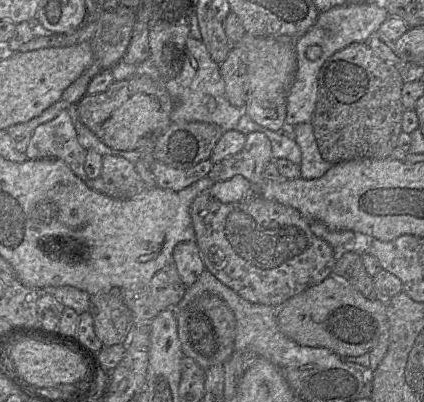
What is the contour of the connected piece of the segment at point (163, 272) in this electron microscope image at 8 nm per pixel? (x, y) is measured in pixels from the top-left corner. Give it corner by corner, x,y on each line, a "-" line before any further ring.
172,261
154,274
144,286
136,289
121,289
133,322
137,325
150,324
160,312
175,309
186,292
176,265

